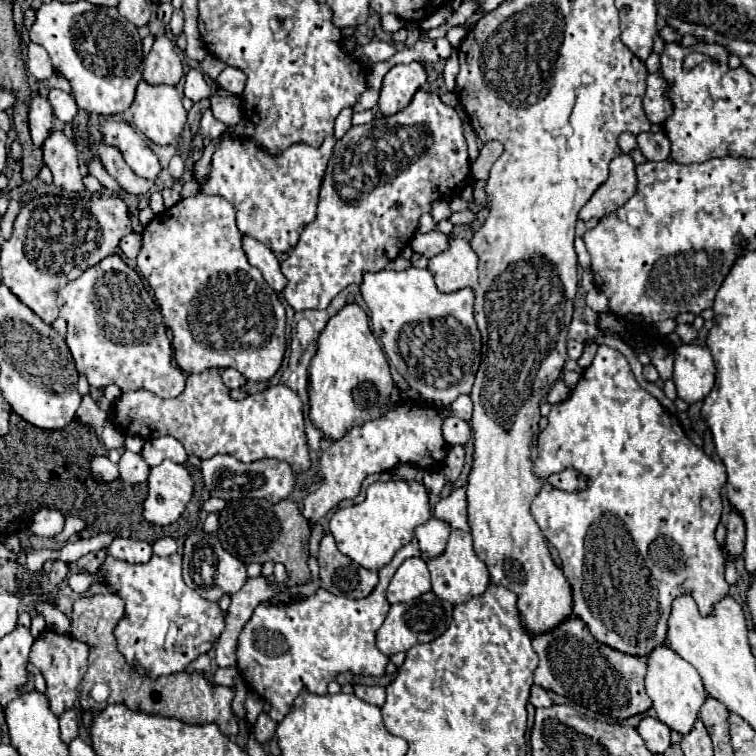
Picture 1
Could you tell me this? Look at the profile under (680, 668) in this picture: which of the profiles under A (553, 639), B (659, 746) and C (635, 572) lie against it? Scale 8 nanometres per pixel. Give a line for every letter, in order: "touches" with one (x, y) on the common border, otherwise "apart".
A: touches (644, 683)
B: touches (664, 723)
C: touches (653, 648)

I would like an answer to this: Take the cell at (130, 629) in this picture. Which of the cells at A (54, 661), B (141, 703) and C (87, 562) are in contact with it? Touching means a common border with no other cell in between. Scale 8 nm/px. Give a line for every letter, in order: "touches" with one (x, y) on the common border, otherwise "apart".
A: apart
B: touches (124, 655)
C: touches (103, 563)

